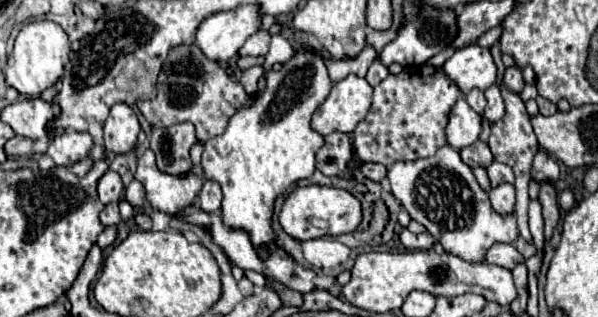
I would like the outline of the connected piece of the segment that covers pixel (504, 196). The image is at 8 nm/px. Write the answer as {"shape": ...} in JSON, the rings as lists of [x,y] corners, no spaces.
{"shape":[[[510,183],[498,185],[488,195],[490,195],[490,203],[492,203],[494,211],[498,211],[498,215],[512,215],[514,213],[516,195],[514,195],[514,187]]]}

